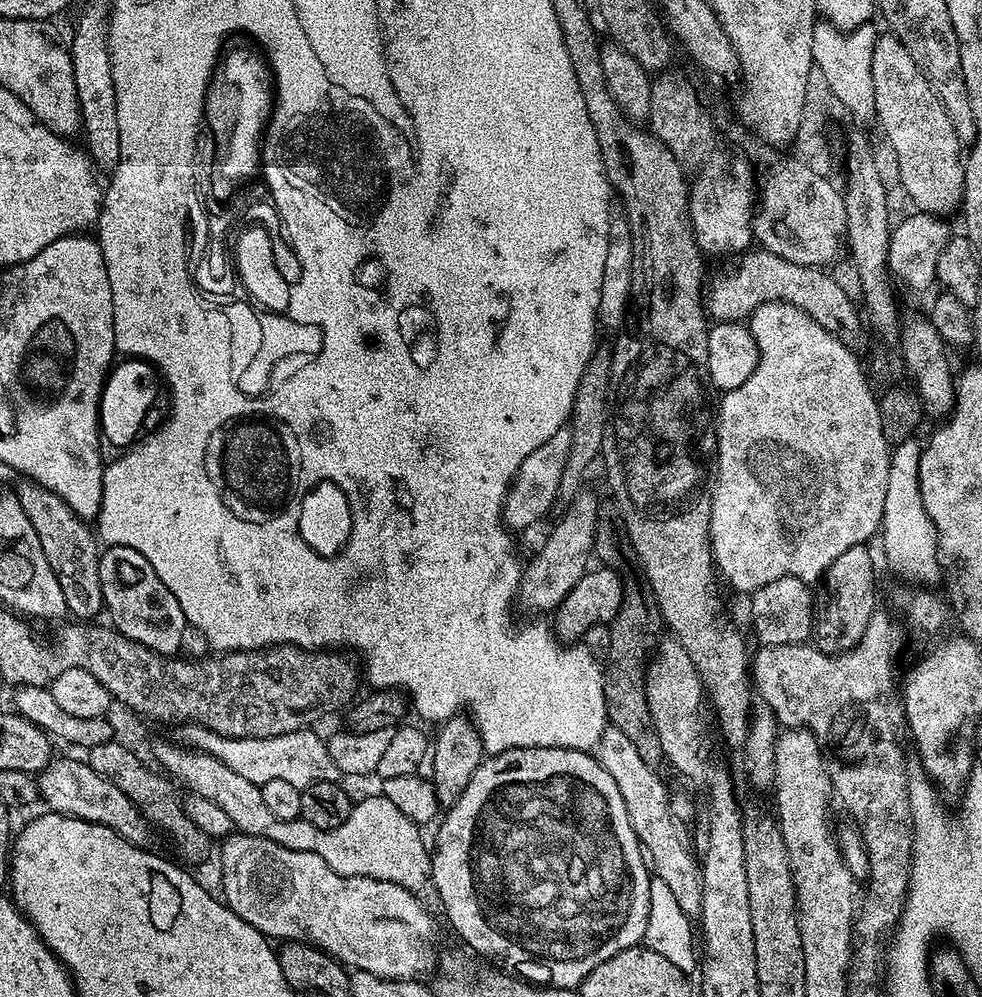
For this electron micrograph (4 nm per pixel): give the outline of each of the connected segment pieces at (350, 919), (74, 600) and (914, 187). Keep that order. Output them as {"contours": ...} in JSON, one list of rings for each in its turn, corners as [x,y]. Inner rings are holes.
{"contours":[[[[233,831],[232,835],[223,837],[221,846],[218,848],[218,856],[224,859],[224,893],[222,899],[234,914],[238,914],[238,918],[242,918],[250,926],[269,938],[275,938],[280,942],[292,942],[297,938],[303,938],[307,943],[321,948],[328,955],[333,956],[335,960],[339,960],[341,964],[349,969],[357,972],[369,972],[370,974],[378,974],[387,980],[414,980],[424,978],[427,972],[435,973],[438,968],[438,955],[436,956],[436,920],[420,905],[420,896],[417,893],[406,890],[402,886],[398,886],[394,882],[382,882],[374,878],[366,878],[365,876],[343,876],[334,870],[330,870],[330,866],[326,866],[326,862],[322,862],[322,858],[318,858],[318,854],[310,854],[304,850],[290,850],[286,846],[278,846],[278,842],[274,842],[270,838],[262,838],[261,836],[251,836],[245,832]]],[[[27,478],[14,488],[14,495],[22,502],[22,510],[26,510],[26,518],[30,518],[30,526],[38,530],[38,542],[42,542],[42,554],[46,554],[46,562],[50,562],[50,570],[54,570],[54,578],[58,578],[58,586],[62,586],[62,598],[66,598],[69,613],[81,621],[88,622],[96,615],[101,615],[104,608],[104,587],[100,581],[101,545],[98,536],[90,529],[89,521],[84,520],[77,512],[58,496],[54,490],[48,490],[36,480]]],[[[891,34],[877,35],[874,42],[874,106],[876,107],[875,123],[880,123],[880,128],[884,131],[884,136],[888,139],[888,144],[892,147],[892,156],[896,159],[896,172],[900,175],[900,184],[904,187],[904,192],[910,199],[916,203],[915,207],[921,212],[930,212],[941,218],[951,217],[951,212],[961,207],[964,202],[964,160],[962,159],[962,145],[954,126],[950,122],[950,114],[942,106],[942,102],[934,94],[934,90],[930,86],[930,82],[926,82],[926,78],[922,74],[922,70],[918,66],[918,62],[914,62],[914,58],[910,58],[910,50],[906,50],[906,46],[902,46],[902,42],[898,37]]]]}

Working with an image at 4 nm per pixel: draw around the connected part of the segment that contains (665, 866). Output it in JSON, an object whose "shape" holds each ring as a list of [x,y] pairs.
{"shape":[[[605,727],[600,743],[594,749],[594,755],[600,765],[614,778],[618,791],[622,793],[622,802],[626,802],[626,814],[630,814],[630,826],[634,826],[634,834],[654,869],[666,886],[674,893],[678,906],[689,918],[700,915],[702,902],[702,882],[700,881],[701,861],[692,853],[692,840],[688,837],[689,825],[676,814],[673,797],[668,797],[668,788],[657,769],[638,754],[638,746],[630,742],[630,738],[620,728]]]}

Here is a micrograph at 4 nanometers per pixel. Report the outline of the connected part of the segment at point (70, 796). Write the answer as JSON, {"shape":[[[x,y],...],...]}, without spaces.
{"shape":[[[68,756],[62,757],[61,760],[60,757],[53,758],[38,773],[38,783],[39,799],[45,800],[48,803],[45,805],[51,811],[60,812],[63,816],[73,816],[98,826],[106,826],[122,838],[126,838],[131,844],[144,846],[149,843],[147,840],[150,825],[138,810],[138,806],[134,806],[134,802],[130,802],[130,798],[126,798],[126,794],[122,794],[122,790],[118,790],[114,782],[102,778],[102,774],[95,772],[83,759],[71,760]]]}

